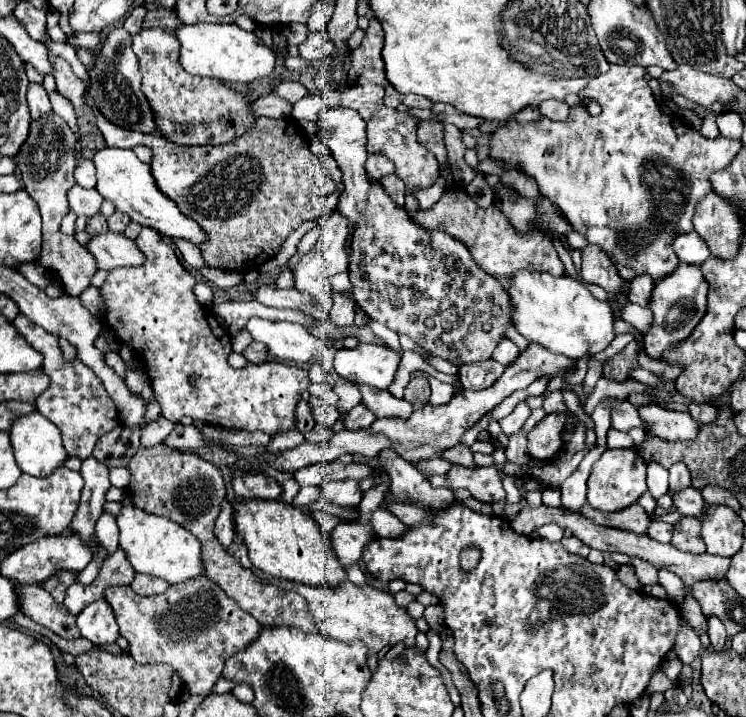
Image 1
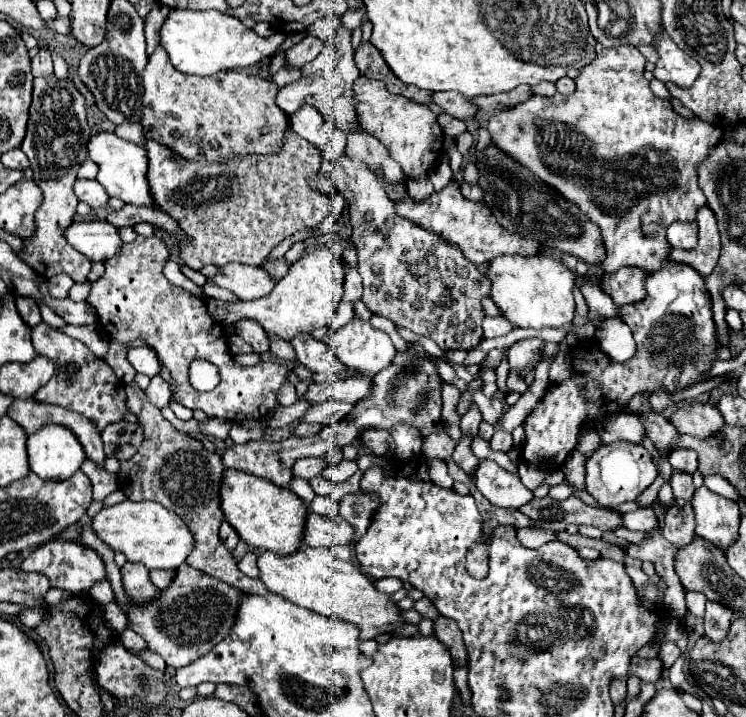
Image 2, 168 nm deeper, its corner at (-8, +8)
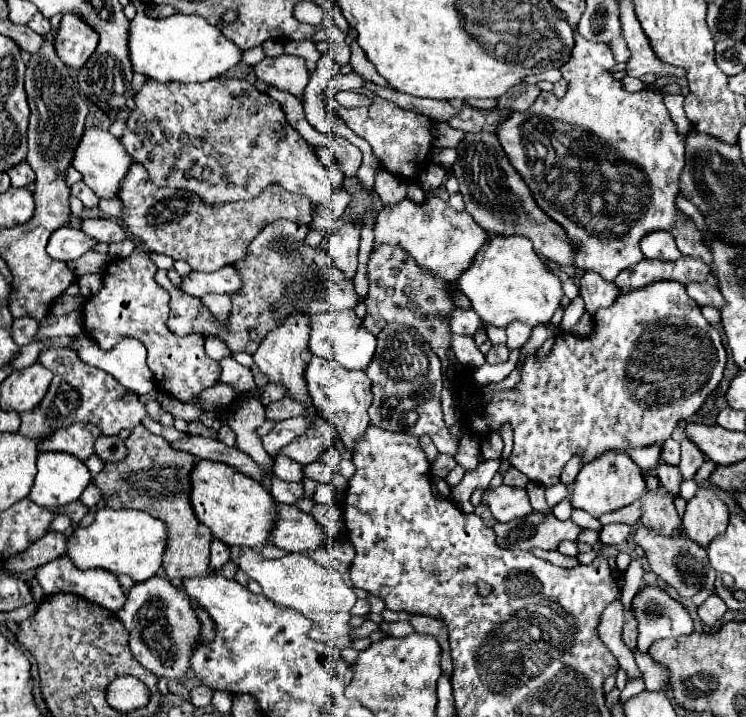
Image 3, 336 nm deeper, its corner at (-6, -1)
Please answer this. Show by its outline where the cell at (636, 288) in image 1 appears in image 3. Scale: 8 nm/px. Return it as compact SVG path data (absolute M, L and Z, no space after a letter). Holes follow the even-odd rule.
M593 272L583 274L579 284L579 296L583 296L589 314L595 314L599 308L613 306L613 298L617 298L617 294L621 294L621 290L617 290L617 284Z

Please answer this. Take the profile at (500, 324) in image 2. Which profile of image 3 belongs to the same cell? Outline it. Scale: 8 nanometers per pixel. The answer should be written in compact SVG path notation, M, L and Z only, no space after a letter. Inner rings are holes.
M455 310L455 314L451 316L451 330L453 334L461 334L461 336L475 336L479 330L485 330L485 324L481 322L481 318L477 318L475 310Z

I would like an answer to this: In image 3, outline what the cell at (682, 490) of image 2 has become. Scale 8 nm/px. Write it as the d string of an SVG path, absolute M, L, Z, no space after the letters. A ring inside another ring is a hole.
M659 464L657 468L657 478L661 482L661 486L665 486L669 490L669 494L673 496L679 496L679 488L681 488L681 474L679 474L679 468L675 466L667 466L667 464Z

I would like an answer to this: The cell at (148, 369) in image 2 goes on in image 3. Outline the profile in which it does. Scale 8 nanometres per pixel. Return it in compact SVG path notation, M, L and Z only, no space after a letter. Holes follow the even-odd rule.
M81 334L71 348L83 358L83 362L105 370L127 390L133 390L139 396L155 390L155 378L147 366L147 350L139 340L121 340L115 348L103 352L97 342L87 334Z

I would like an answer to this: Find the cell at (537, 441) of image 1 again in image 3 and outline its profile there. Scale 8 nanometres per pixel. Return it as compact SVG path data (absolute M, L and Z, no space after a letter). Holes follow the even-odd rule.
M653 282L641 290L623 292L611 308L597 310L593 320L595 328L589 336L575 338L573 334L559 332L547 358L527 358L521 368L519 386L511 392L495 394L491 404L477 404L479 387L472 378L465 377L458 389L467 431L484 436L500 432L503 422L511 422L515 444L509 464L543 486L557 484L563 466L575 454L591 462L605 450L627 450L665 442L677 426L675 422L695 414L723 378L727 352L721 334L703 318L701 306L685 294L685 286L679 282Z

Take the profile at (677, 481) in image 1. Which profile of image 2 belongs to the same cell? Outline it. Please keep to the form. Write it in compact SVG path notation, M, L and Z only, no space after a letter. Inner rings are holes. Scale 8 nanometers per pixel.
M675 449L669 453L669 463L677 471L695 473L697 471L697 453L691 449Z

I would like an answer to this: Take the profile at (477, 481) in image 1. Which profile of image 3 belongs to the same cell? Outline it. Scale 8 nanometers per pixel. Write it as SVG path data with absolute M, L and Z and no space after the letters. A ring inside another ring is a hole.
M505 484L497 488L487 488L481 502L489 506L497 522L509 522L509 520L523 518L533 512L527 492L523 488L511 488Z

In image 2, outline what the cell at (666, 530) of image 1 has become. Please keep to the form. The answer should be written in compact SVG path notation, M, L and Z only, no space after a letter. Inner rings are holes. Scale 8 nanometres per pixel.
M651 507L635 509L623 515L623 527L629 531L653 531L657 527L657 517Z

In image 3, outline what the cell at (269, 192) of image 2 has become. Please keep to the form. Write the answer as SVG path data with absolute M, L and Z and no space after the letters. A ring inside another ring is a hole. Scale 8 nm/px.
M135 162L123 178L119 198L123 204L123 220L131 234L135 234L151 252L171 256L173 260L185 260L191 270L197 272L215 272L221 266L237 264L247 258L249 242L253 242L265 224L277 218L287 218L299 226L309 226L313 220L311 200L291 194L283 186L271 184L257 198L245 202L209 206L191 190L153 186L145 174L145 166L139 162Z

